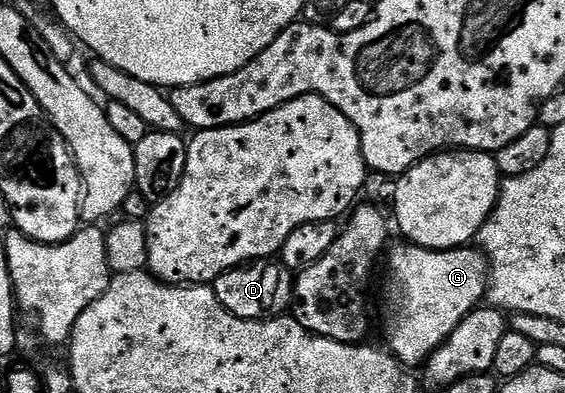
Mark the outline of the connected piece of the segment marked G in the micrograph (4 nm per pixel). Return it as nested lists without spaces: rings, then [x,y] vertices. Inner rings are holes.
[[[407,240],[401,243],[401,246],[393,245],[386,254],[388,275],[384,278],[384,334],[388,337],[387,349],[397,360],[404,363],[405,367],[420,368],[447,340],[450,332],[454,332],[454,328],[462,324],[462,320],[469,312],[477,309],[485,301],[490,271],[487,258],[476,248],[427,250],[425,246],[413,246]]]

